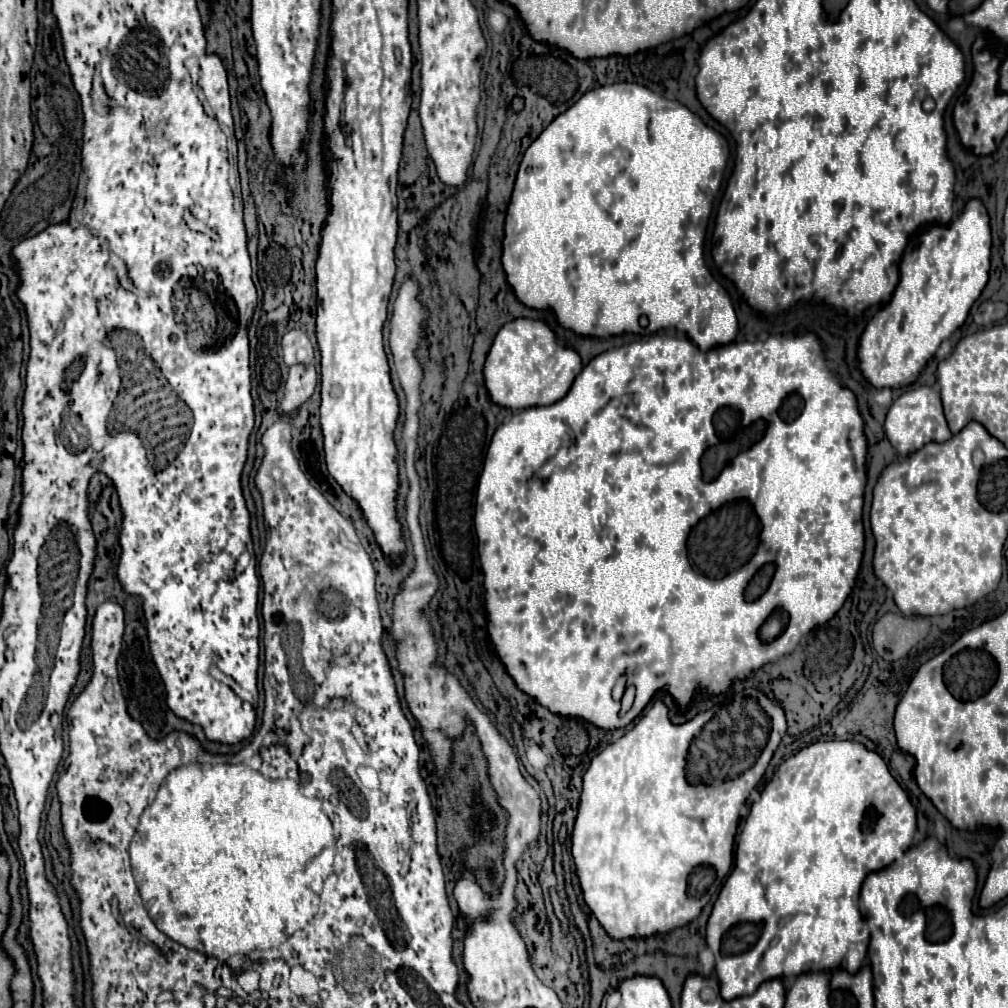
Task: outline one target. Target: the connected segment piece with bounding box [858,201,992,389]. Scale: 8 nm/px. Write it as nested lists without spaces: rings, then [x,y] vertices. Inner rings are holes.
[[[970,201],[964,213],[950,225],[934,225],[912,237],[900,261],[900,281],[890,303],[884,305],[870,319],[860,337],[858,367],[870,385],[876,388],[900,389],[918,379],[924,365],[934,357],[940,343],[966,321],[972,303],[986,287],[990,271],[990,243],[990,217],[986,217],[986,209],[982,209],[980,201]]]

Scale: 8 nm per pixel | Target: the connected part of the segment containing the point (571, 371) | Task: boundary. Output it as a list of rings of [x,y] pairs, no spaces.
[[[514,319],[506,323],[494,337],[484,363],[484,385],[490,399],[500,407],[526,409],[552,405],[568,393],[580,369],[582,363],[578,353],[556,345],[554,333],[546,323],[532,319]]]

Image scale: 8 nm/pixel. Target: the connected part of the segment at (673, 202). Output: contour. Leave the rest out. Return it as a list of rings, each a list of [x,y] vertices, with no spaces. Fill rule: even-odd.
[[[614,83],[614,85],[604,85],[588,91],[586,95],[582,95],[578,103],[574,103],[570,109],[558,115],[538,135],[538,139],[526,149],[522,157],[512,199],[506,213],[506,223],[504,223],[506,237],[502,241],[502,267],[506,273],[508,285],[512,287],[520,303],[524,303],[530,309],[554,311],[554,317],[560,327],[570,329],[572,333],[582,337],[608,339],[622,333],[652,335],[662,329],[678,329],[686,333],[686,337],[702,351],[710,351],[732,343],[738,335],[736,313],[728,293],[716,283],[716,279],[710,275],[708,267],[704,265],[704,251],[702,251],[706,225],[712,211],[712,201],[720,189],[726,161],[728,161],[726,139],[714,129],[706,127],[700,121],[700,117],[696,117],[682,103],[668,101],[636,83]],[[642,315],[648,319],[648,327],[640,325]]]

